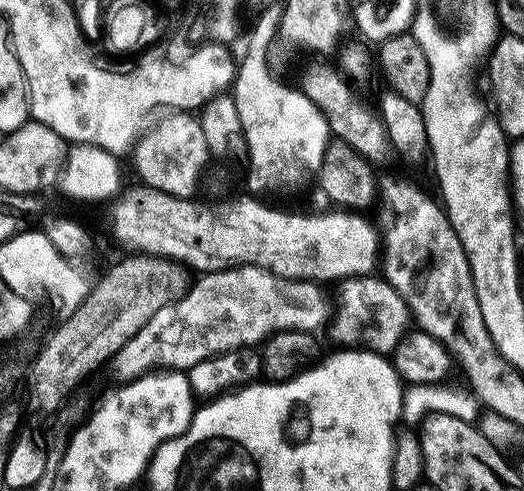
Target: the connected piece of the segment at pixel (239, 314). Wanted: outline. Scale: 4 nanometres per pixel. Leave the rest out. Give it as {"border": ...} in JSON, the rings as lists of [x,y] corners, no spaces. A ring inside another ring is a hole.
{"border":[[[242,265],[222,272],[199,276],[193,285],[172,304],[166,304],[137,332],[132,340],[118,352],[112,367],[121,380],[134,380],[148,372],[185,372],[204,359],[214,358],[224,351],[251,348],[261,344],[274,333],[282,331],[319,332],[319,328],[331,318],[332,307],[317,282],[290,280],[276,276],[264,268]]]}

